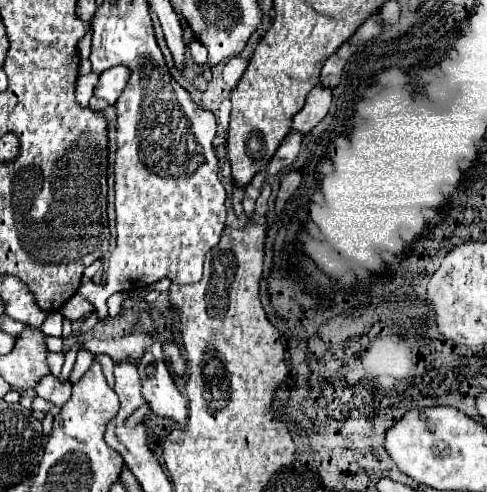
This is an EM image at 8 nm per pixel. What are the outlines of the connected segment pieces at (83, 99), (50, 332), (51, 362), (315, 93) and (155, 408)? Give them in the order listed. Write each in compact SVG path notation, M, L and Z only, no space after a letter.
M94 72L88 74L88 76L78 78L78 84L76 84L76 100L78 100L80 106L88 106L88 100L94 94L92 90L94 90L96 82L98 82L98 74L94 74Z
M54 312L54 314L50 314L46 320L44 320L44 324L42 324L42 332L46 334L46 336L62 336L62 314L60 312Z
M49 351L47 354L47 362L51 374L54 376L59 376L64 363L64 355L61 353L54 353Z
M316 86L308 94L304 108L294 116L294 130L310 132L328 114L330 102L332 102L332 88Z
M146 352L138 364L138 374L142 380L142 396L150 404L150 410L162 418L172 420L174 424L184 426L188 416L186 398L178 392L168 366L154 360L154 356Z

